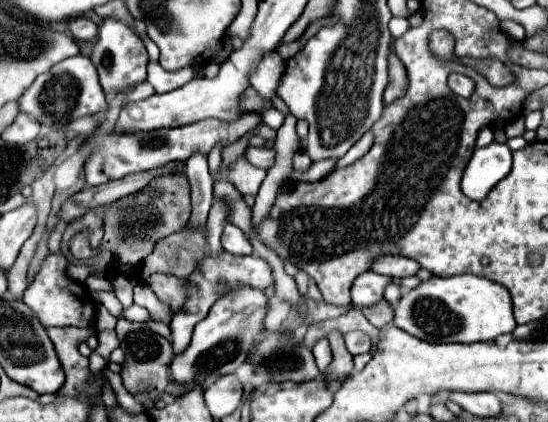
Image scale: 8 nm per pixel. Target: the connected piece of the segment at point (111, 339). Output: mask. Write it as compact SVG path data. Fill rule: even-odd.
M114 330L100 331L98 332L98 341L100 341L100 345L98 345L96 353L104 357L104 361L106 361L105 368L107 368L110 364L110 353L118 347L117 334Z

